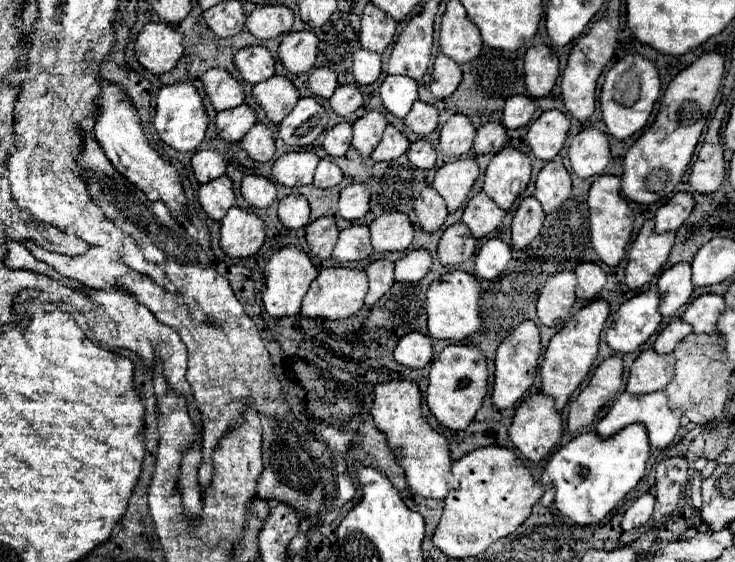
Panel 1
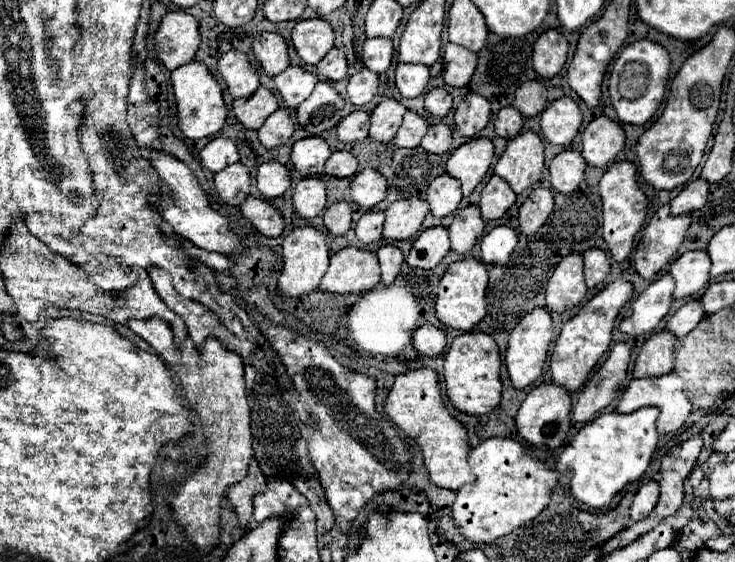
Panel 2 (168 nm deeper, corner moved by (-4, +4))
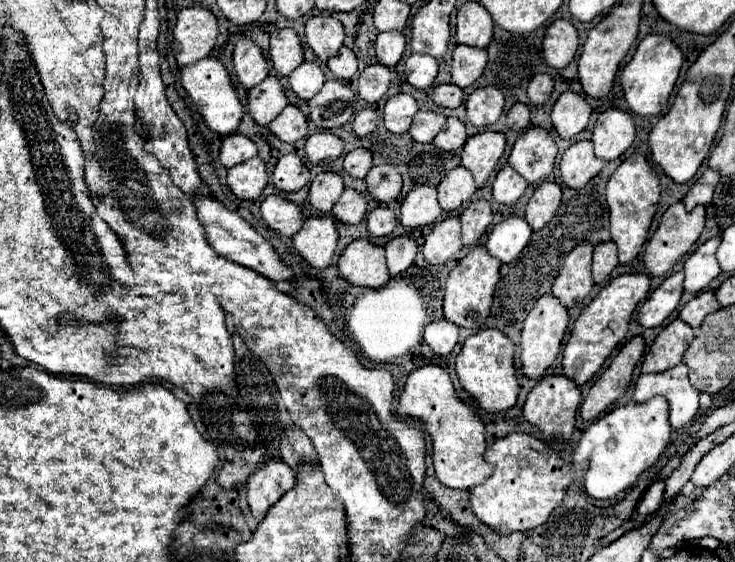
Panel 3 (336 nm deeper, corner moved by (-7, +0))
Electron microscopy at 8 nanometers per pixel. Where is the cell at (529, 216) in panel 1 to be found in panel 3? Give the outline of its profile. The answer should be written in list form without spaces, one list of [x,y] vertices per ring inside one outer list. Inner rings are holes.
[[[542,182],[534,190],[526,206],[526,222],[530,224],[532,230],[540,230],[552,220],[554,212],[560,206],[560,198],[562,198],[562,190],[554,182]]]

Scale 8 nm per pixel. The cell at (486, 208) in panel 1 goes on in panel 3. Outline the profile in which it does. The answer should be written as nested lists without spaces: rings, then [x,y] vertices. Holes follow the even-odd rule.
[[[508,164],[502,166],[502,170],[498,172],[494,186],[492,186],[492,194],[494,200],[502,206],[514,206],[518,202],[518,198],[524,194],[526,190],[526,182],[520,174],[516,174]]]

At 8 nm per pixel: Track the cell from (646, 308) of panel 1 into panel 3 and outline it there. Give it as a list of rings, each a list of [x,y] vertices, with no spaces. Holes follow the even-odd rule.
[[[676,272],[668,276],[642,304],[638,312],[638,324],[644,328],[660,326],[678,306],[682,296],[682,280],[684,272]]]

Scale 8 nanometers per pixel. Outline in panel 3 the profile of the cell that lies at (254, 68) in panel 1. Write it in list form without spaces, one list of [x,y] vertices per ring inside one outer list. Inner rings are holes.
[[[292,28],[278,30],[270,36],[270,62],[280,76],[288,76],[304,62],[300,36]]]

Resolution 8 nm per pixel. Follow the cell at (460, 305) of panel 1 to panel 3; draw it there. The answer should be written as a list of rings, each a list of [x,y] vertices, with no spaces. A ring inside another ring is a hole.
[[[476,246],[468,256],[464,256],[448,274],[446,294],[444,294],[444,318],[462,328],[478,328],[490,314],[492,294],[500,278],[500,262],[488,256],[484,246]]]

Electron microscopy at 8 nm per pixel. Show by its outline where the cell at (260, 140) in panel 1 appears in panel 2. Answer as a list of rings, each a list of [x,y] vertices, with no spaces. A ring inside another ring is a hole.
[[[285,108],[275,110],[265,124],[259,128],[259,140],[267,148],[275,148],[285,144],[295,132],[295,122],[291,120],[291,114]]]

